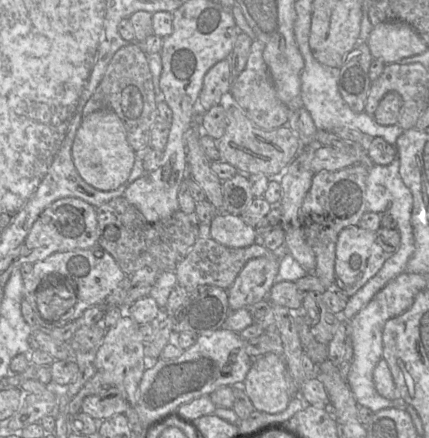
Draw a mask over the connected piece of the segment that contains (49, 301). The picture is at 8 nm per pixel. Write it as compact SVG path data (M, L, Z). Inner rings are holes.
M98 245L56 252L32 265L32 273L23 281L23 299L30 304L36 320L46 331L63 327L78 319L87 308L102 302L126 276L114 258Z

